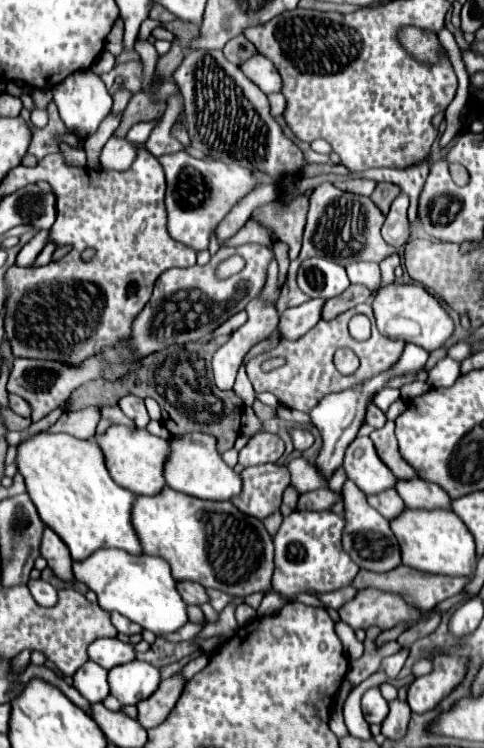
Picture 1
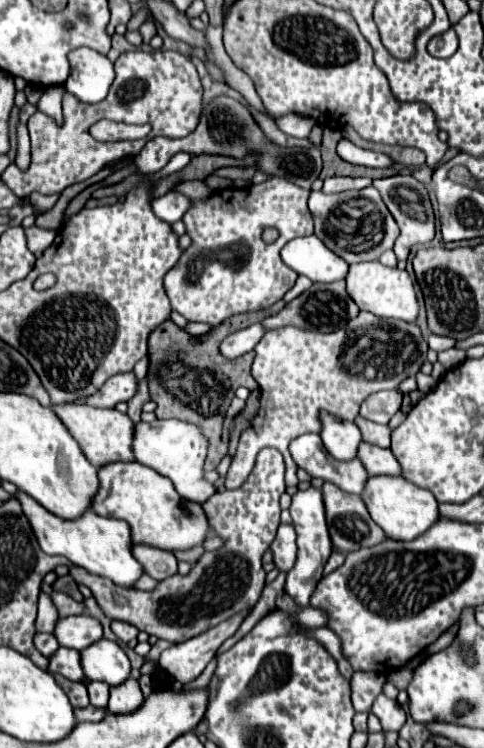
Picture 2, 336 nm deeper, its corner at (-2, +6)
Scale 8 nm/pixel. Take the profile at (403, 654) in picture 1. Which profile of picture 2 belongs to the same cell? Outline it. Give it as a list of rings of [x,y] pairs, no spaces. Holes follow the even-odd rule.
[[[380,695],[374,701],[372,713],[380,719],[382,731],[400,731],[400,727],[406,723],[404,709],[398,705],[398,701],[388,699],[386,695]]]

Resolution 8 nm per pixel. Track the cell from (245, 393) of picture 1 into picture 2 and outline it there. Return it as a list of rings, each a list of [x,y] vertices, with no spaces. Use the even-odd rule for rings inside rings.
[[[260,323],[248,327],[248,329],[242,329],[242,331],[236,331],[232,335],[228,335],[222,343],[220,343],[220,351],[226,359],[238,359],[240,355],[248,353],[254,349],[254,345],[262,339],[264,335],[264,329]]]

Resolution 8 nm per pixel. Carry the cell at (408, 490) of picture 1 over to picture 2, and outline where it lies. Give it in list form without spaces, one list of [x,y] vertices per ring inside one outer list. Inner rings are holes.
[[[362,441],[358,445],[358,459],[366,467],[368,475],[400,475],[400,465],[390,449],[374,447]]]

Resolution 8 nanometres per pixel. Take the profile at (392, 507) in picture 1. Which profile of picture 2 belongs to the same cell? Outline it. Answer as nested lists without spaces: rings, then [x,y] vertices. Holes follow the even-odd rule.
[[[308,433],[300,435],[290,443],[290,453],[294,463],[304,469],[310,477],[320,477],[324,481],[336,483],[340,489],[348,493],[360,495],[364,489],[364,483],[368,479],[366,469],[358,459],[352,459],[350,463],[336,461],[322,445],[320,435]]]

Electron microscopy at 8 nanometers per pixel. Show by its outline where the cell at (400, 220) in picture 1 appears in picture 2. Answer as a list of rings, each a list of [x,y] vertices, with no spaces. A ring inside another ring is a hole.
[[[394,175],[394,177],[388,177],[388,179],[376,179],[372,185],[380,191],[388,211],[392,213],[392,217],[396,219],[396,223],[400,227],[400,237],[396,239],[394,253],[398,257],[398,267],[404,269],[406,259],[410,255],[410,249],[414,245],[430,243],[436,235],[436,217],[434,217],[434,209],[432,209],[428,191],[426,191],[424,183],[420,183],[412,175]]]

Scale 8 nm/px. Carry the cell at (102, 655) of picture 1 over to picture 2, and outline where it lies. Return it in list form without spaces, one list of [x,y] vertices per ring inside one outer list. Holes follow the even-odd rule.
[[[68,615],[66,619],[56,621],[54,637],[62,647],[82,651],[102,639],[102,625],[90,615]]]

